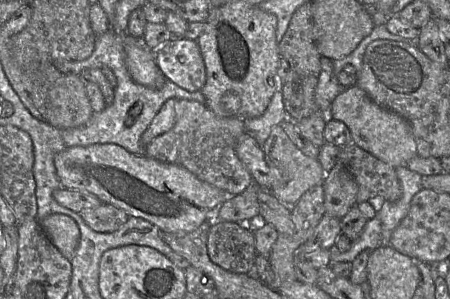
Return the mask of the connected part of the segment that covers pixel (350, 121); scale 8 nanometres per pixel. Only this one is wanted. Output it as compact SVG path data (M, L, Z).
M357 84L337 95L327 116L343 122L348 127L355 145L393 168L405 167L409 160L418 156L409 122L397 113L377 105Z

